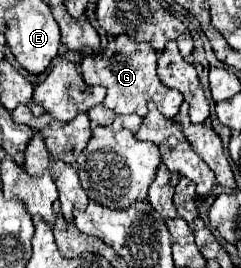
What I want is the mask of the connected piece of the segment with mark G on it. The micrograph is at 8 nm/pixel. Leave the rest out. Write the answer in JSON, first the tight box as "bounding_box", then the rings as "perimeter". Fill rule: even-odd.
{"bounding_box":[81,35,183,119],"perimeter":[[[119,35],[115,37],[105,53],[87,55],[81,63],[81,75],[87,85],[103,85],[107,89],[107,97],[103,105],[117,115],[137,113],[139,117],[147,115],[147,103],[153,101],[157,109],[167,117],[173,119],[179,113],[183,103],[183,95],[159,83],[157,79],[157,53],[149,47],[149,43],[133,43],[133,39]]]}

